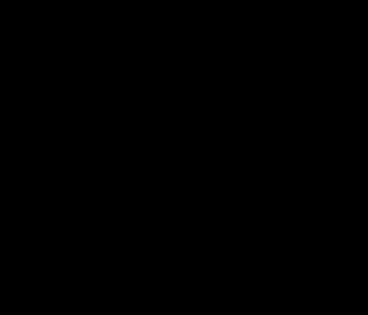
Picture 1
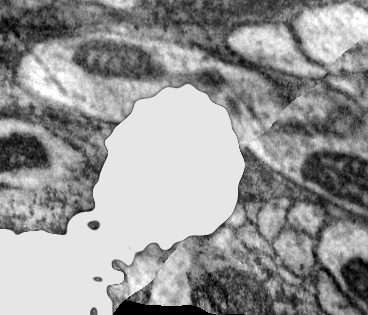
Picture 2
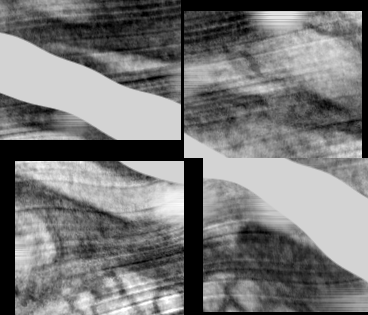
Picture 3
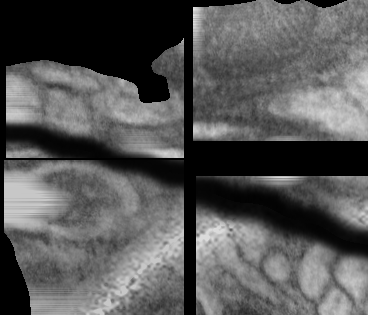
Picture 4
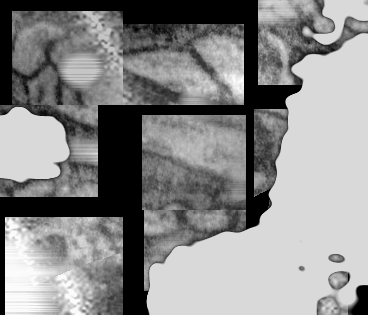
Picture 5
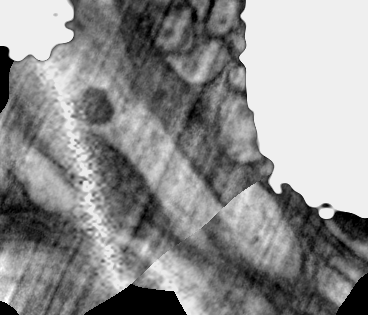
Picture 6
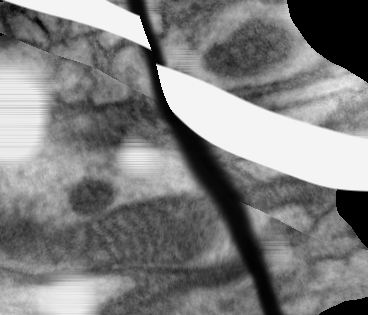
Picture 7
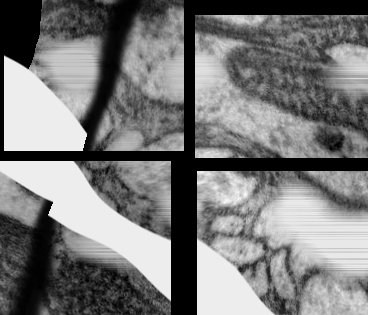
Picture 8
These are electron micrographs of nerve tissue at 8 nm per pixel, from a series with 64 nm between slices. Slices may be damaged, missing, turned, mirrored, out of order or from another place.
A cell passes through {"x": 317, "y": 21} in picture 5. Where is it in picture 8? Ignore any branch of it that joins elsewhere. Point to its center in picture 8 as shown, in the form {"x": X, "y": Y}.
{"x": 241, "y": 252}

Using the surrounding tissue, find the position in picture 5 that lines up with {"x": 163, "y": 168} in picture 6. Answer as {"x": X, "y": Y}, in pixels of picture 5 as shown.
{"x": 236, "y": 154}

